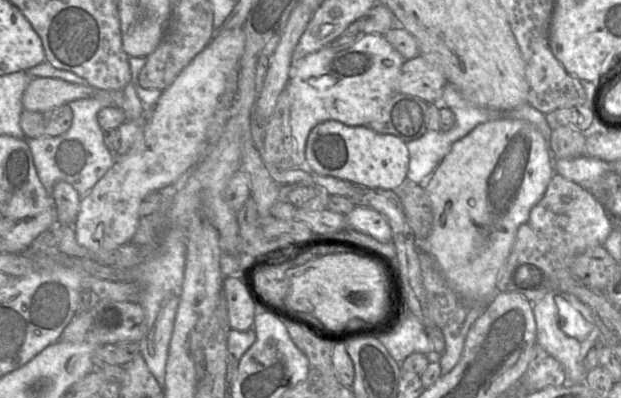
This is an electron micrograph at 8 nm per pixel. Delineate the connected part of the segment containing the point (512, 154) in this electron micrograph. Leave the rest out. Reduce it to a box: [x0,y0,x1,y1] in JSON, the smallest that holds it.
[421,119,554,304]

